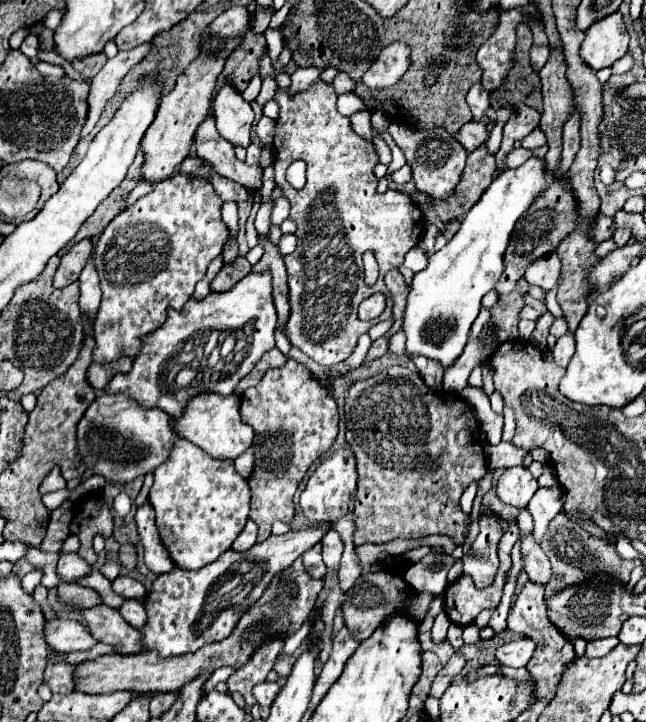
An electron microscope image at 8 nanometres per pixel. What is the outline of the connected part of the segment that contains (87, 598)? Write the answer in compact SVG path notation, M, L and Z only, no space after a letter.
M61 583L57 587L59 599L74 607L89 609L103 603L101 595L94 589L78 584Z

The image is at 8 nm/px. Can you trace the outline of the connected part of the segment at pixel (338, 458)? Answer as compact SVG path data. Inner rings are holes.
M340 448L332 452L328 458L324 458L320 466L314 470L314 474L308 478L308 484L300 494L300 506L304 510L304 516L312 524L326 524L346 516L350 510L350 496L354 494L354 490L356 490L356 458L350 448Z

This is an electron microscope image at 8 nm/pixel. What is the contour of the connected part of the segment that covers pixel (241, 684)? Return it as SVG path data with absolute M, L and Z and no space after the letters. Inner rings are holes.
M272 640L272 644L260 644L260 648L256 648L252 660L248 660L248 664L244 664L244 668L236 670L228 678L228 682L226 682L228 690L240 692L244 696L246 704L254 706L256 700L252 696L252 688L266 680L266 674L272 670L276 656L280 654L282 648L284 648L282 640Z

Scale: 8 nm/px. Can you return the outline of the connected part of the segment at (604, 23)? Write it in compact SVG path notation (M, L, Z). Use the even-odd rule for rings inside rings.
M620 12L606 16L604 20L596 20L586 30L586 38L580 44L580 58L592 70L602 70L612 66L628 52L628 30Z

